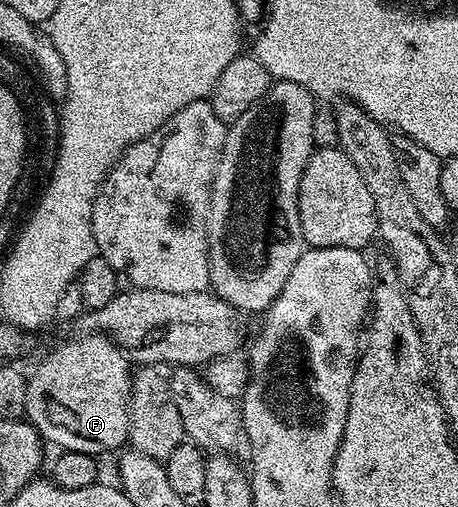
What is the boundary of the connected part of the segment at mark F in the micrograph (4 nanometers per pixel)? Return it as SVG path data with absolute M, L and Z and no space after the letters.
M84 334L81 340L68 340L60 344L28 376L26 390L27 423L36 427L41 441L57 444L66 452L101 454L123 449L129 443L128 403L132 397L132 372L129 357L115 342L103 334Z

